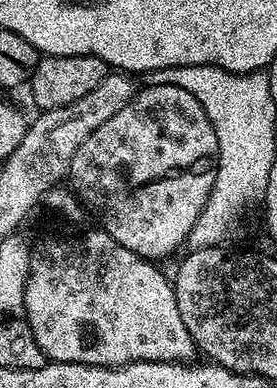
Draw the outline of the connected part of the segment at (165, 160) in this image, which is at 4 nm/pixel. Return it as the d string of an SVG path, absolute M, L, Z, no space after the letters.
M151 85L141 87L126 107L115 117L103 121L75 153L67 176L78 200L98 219L100 226L123 249L131 249L139 257L162 261L172 251L182 250L195 221L201 216L207 197L215 185L219 141L203 105L179 89L179 85Z

